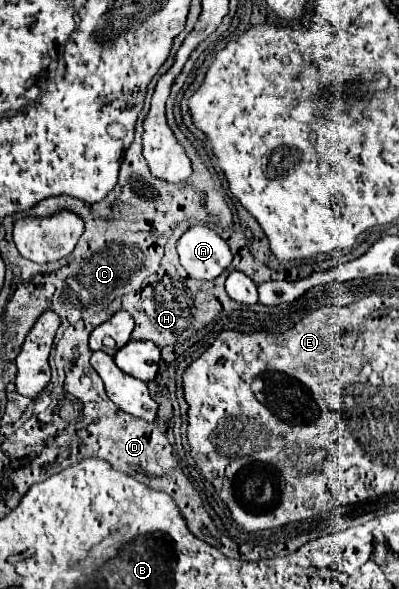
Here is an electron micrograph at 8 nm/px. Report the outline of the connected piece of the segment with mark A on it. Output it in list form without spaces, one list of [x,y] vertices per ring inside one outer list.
[[[204,224],[190,226],[178,240],[180,264],[192,278],[214,280],[232,262],[228,242]]]

